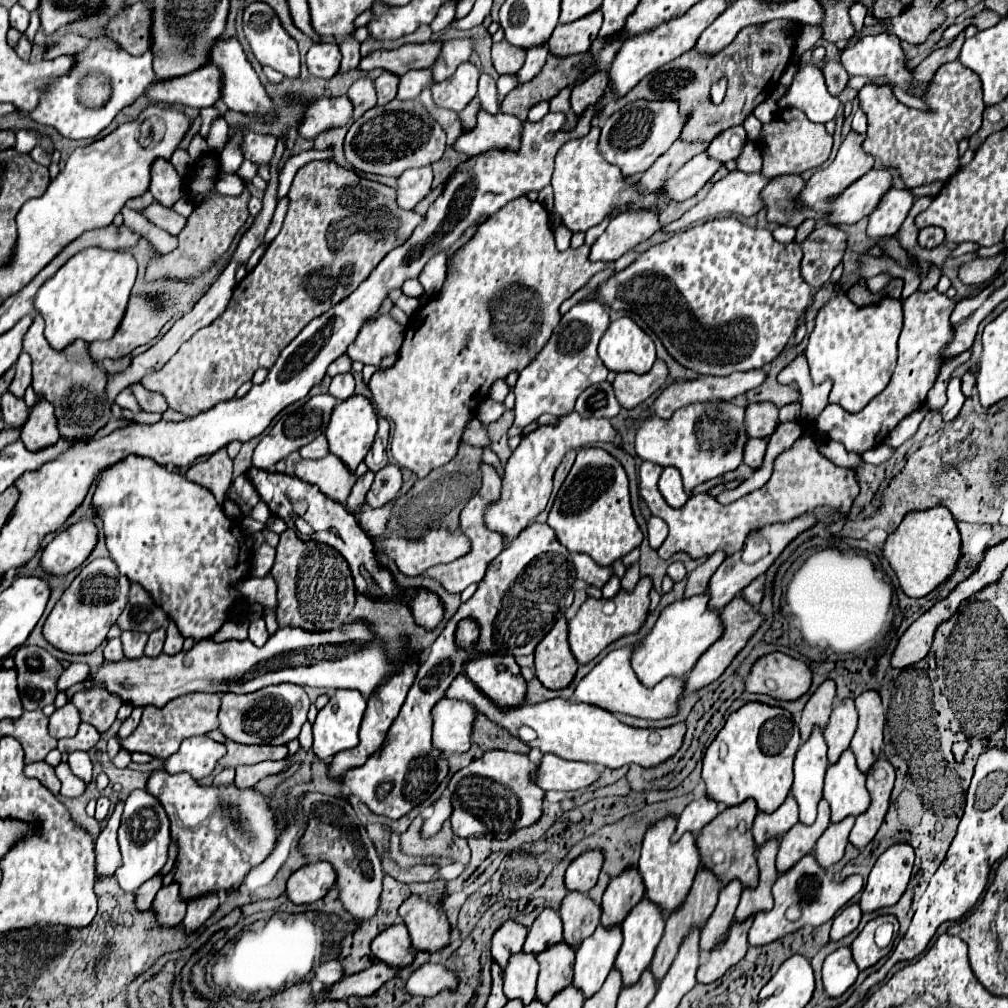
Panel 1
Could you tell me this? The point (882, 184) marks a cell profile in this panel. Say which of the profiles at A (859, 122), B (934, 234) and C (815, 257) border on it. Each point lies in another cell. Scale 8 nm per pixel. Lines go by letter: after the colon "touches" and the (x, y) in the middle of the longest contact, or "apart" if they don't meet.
A: apart
B: apart
C: touches (833, 223)

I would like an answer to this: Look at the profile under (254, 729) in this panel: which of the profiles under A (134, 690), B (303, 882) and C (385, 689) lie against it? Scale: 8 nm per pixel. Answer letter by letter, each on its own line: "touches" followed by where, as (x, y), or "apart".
A: touches (262, 688)
B: apart
C: apart

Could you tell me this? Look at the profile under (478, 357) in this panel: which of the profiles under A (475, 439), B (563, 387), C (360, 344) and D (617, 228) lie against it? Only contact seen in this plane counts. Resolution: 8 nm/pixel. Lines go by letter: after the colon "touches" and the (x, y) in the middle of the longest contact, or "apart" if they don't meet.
A: touches (465, 428)
B: touches (543, 347)
C: touches (402, 340)
D: touches (605, 261)

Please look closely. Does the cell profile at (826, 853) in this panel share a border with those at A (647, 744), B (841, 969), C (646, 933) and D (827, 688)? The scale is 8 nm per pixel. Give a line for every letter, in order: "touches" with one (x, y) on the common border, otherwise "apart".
A: apart
B: apart
C: apart
D: apart

